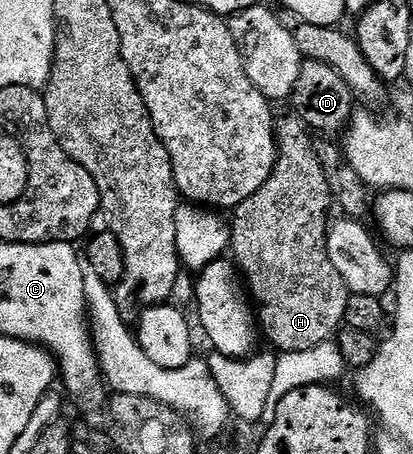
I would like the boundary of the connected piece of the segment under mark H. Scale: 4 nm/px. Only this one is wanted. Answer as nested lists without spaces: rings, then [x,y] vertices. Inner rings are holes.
[[[291,115],[292,117],[279,118],[276,125],[276,140],[278,142],[278,156],[276,166],[270,175],[270,179],[266,179],[257,193],[244,205],[239,205],[234,210],[236,217],[230,221],[231,226],[231,252],[234,254],[234,260],[242,274],[243,280],[246,282],[246,288],[250,294],[251,300],[254,302],[255,308],[258,310],[258,325],[268,336],[268,341],[273,345],[273,350],[280,353],[293,353],[294,351],[310,351],[314,347],[318,347],[322,343],[333,340],[339,334],[344,325],[344,316],[346,315],[346,303],[350,296],[350,290],[346,282],[342,279],[342,275],[338,275],[338,267],[334,267],[334,263],[330,263],[330,255],[328,254],[328,230],[330,228],[330,220],[328,221],[328,208],[333,208],[332,192],[328,186],[326,179],[326,171],[322,171],[322,163],[316,154],[316,141],[307,125],[299,115]]]

